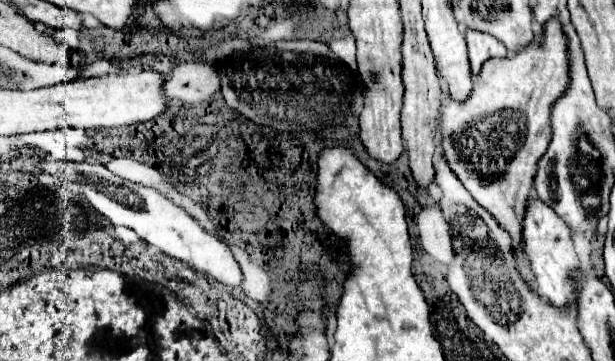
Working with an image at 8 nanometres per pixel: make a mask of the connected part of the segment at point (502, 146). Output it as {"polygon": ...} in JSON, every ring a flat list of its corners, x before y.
{"polygon":[[552,17,542,27,542,37,532,41,512,57,488,59,478,75,472,75,474,87,464,103,446,99,440,113,442,149,448,167,464,183,470,195,480,203,504,231,512,237,516,267,524,283,534,287,530,263,518,255,522,245,522,221,532,183,538,171,538,159,548,149,550,109,568,89,568,37,562,23]]}

